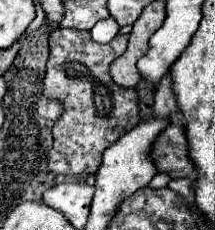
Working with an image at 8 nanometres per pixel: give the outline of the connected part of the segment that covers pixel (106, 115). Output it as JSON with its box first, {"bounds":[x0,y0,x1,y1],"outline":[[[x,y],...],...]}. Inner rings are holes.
{"bounds":[42,27,140,177],"outline":[[[58,27],[50,33],[50,61],[42,93],[64,103],[64,113],[52,129],[54,149],[48,155],[50,171],[72,177],[94,175],[102,163],[104,149],[140,121],[136,91],[118,87],[108,73],[108,65],[124,53],[126,45],[128,35],[122,33],[106,45],[92,41],[88,31]]]}

